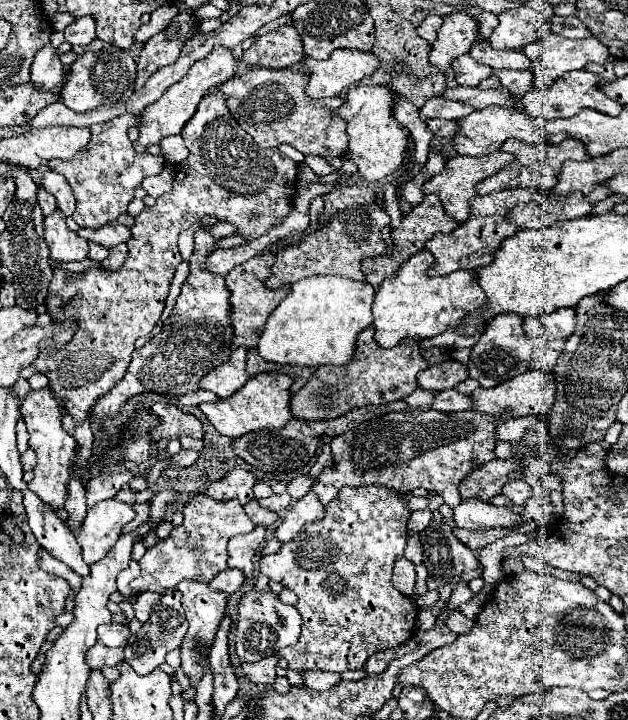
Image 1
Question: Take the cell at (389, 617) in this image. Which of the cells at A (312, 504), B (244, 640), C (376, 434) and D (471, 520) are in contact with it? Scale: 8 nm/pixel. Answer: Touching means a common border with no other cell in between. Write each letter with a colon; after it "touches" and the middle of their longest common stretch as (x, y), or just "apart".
A: touches (306, 523)
B: touches (300, 630)
C: touches (368, 485)
D: apart

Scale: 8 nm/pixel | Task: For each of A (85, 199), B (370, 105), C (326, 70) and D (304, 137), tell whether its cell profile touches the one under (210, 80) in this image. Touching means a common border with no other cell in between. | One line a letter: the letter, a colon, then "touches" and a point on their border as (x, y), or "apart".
A: touches (136, 149)
B: apart
C: apart
D: touches (228, 79)

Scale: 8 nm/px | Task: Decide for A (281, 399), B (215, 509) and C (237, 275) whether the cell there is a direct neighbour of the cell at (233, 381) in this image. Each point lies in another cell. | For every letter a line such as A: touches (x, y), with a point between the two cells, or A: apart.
A: touches (236, 390)
B: apart
C: touches (242, 347)

